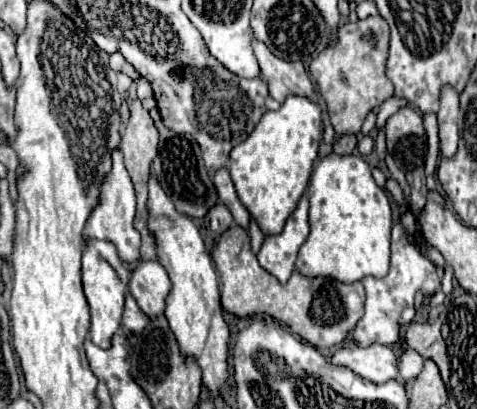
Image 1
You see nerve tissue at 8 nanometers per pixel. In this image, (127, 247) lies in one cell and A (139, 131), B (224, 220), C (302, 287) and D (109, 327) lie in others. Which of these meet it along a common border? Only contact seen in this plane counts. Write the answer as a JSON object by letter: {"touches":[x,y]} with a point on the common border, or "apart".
{"A":{"touches":[135,201]},"B":"apart","C":"apart","D":{"touches":[113,245]}}

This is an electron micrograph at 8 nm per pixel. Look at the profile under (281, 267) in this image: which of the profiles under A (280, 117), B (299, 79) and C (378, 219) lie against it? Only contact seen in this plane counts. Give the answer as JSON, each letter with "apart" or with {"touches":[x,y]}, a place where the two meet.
{"A":{"touches":[287,218]},"B":"apart","C":{"touches":[308,231]}}

